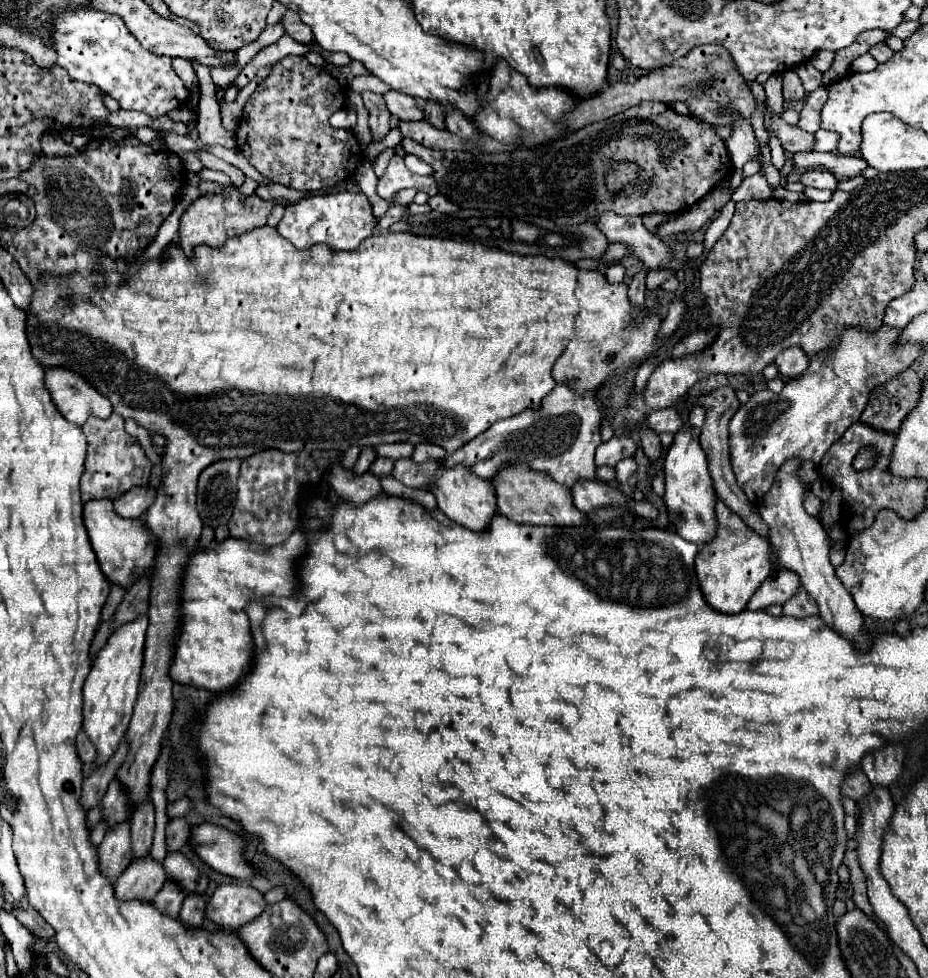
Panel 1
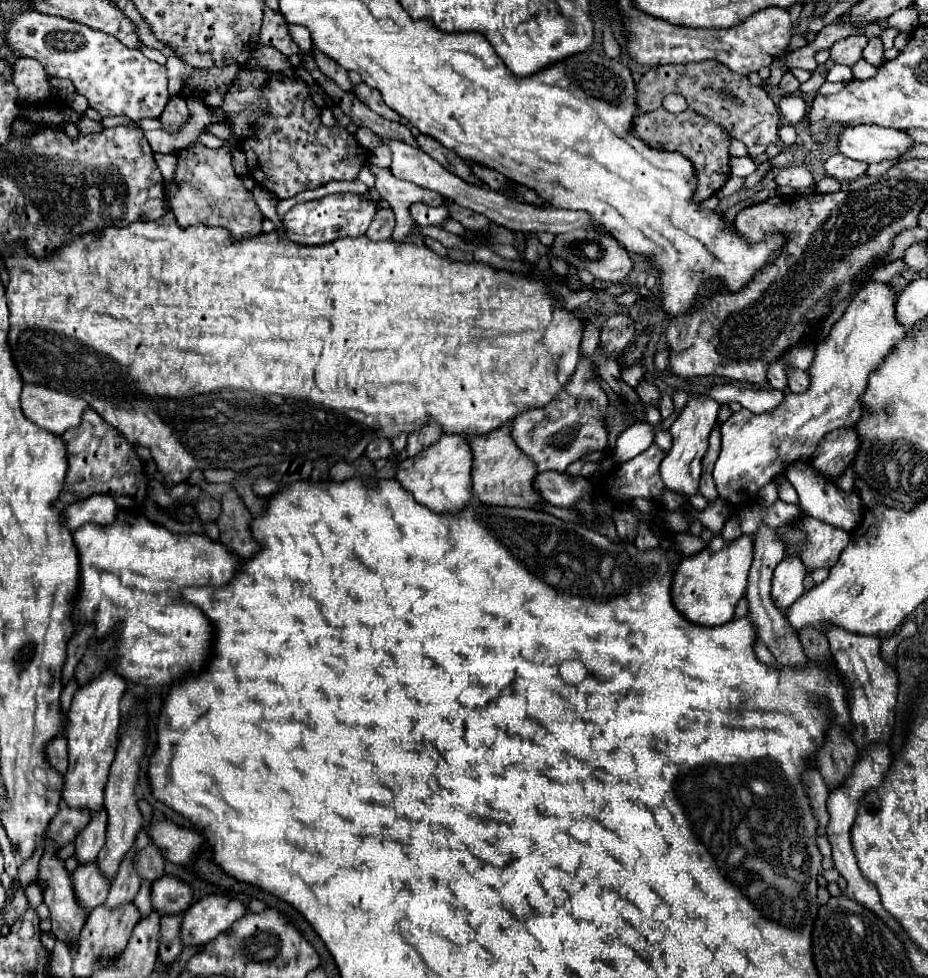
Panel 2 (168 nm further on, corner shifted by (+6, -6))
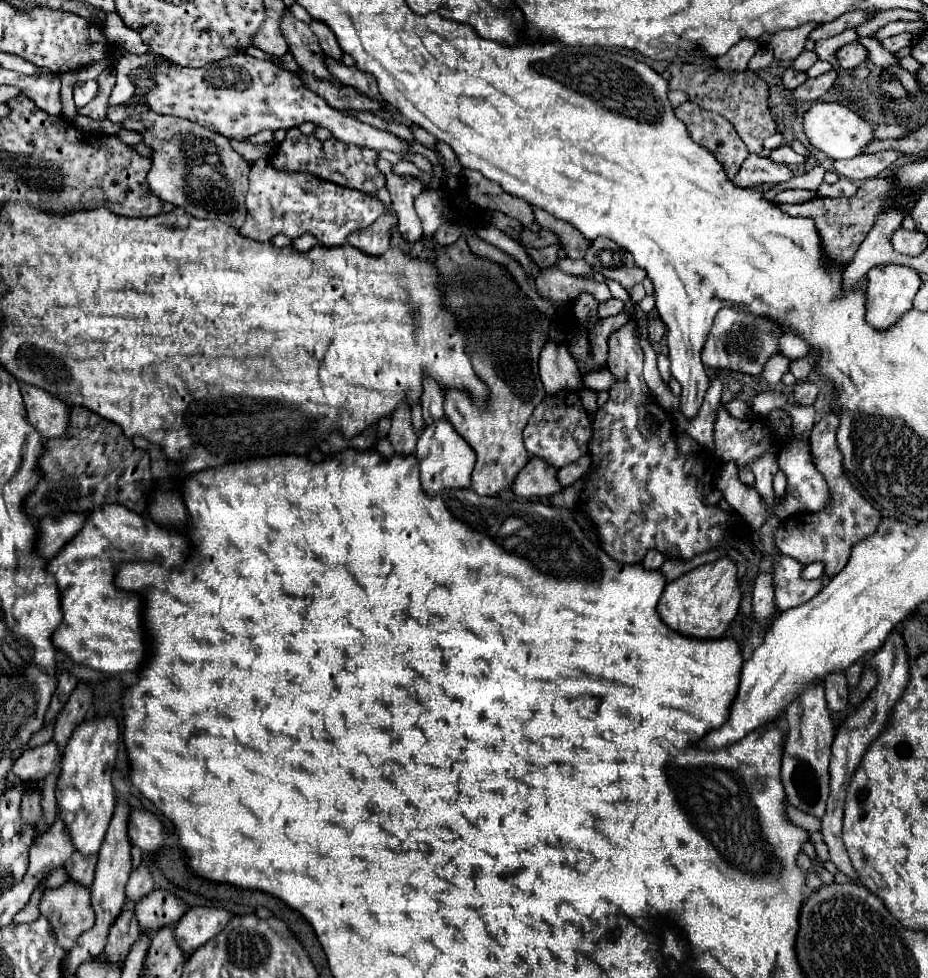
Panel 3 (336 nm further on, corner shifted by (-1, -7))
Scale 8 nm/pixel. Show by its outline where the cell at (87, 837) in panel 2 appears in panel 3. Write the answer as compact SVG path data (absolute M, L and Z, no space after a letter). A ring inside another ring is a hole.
M74 851L74 855L68 859L68 863L64 865L70 879L82 883L84 887L92 885L94 879L94 867L96 867L96 853L94 855L78 855L78 851Z

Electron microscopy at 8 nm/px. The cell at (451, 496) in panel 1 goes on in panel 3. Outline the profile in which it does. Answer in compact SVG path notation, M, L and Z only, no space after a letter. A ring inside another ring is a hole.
M446 419L424 427L418 445L416 445L416 459L420 465L420 483L426 495L434 497L442 489L468 489L472 467L476 463L476 453L468 445L460 445L460 435Z

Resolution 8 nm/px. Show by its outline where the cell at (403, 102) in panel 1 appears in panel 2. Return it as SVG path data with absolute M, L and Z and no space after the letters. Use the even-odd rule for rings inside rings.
M365 82L355 84L355 86L353 86L353 92L355 92L355 96L357 96L363 104L367 104L367 106L369 106L373 112L377 112L379 116L389 118L389 120L399 120L399 118L401 118L395 110L391 110L389 106L385 106L385 102L381 100L381 94L377 94L377 90L369 88Z

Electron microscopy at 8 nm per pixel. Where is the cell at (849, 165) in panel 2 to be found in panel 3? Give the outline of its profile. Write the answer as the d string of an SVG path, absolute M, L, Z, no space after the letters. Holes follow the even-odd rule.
M878 151L874 155L856 155L852 159L842 159L834 161L836 173L840 177L846 177L854 183L860 183L870 177L878 177L886 167L890 167L896 159L900 159L904 153L902 151Z

